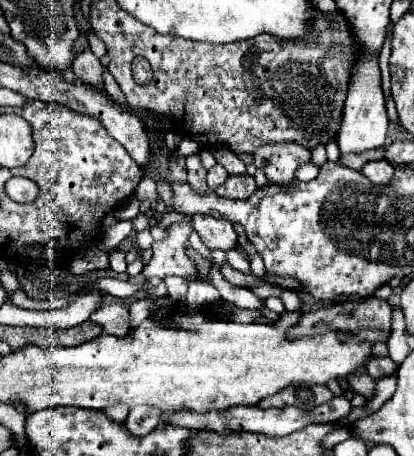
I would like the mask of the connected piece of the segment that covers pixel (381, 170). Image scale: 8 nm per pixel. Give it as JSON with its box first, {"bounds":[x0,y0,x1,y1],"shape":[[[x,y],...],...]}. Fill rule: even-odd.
{"bounds":[362,159,394,185],"shape":[[[380,159],[380,161],[368,161],[364,167],[362,167],[362,173],[376,185],[386,185],[390,179],[392,179],[392,173],[394,173],[394,167],[386,161],[386,159]]]}

